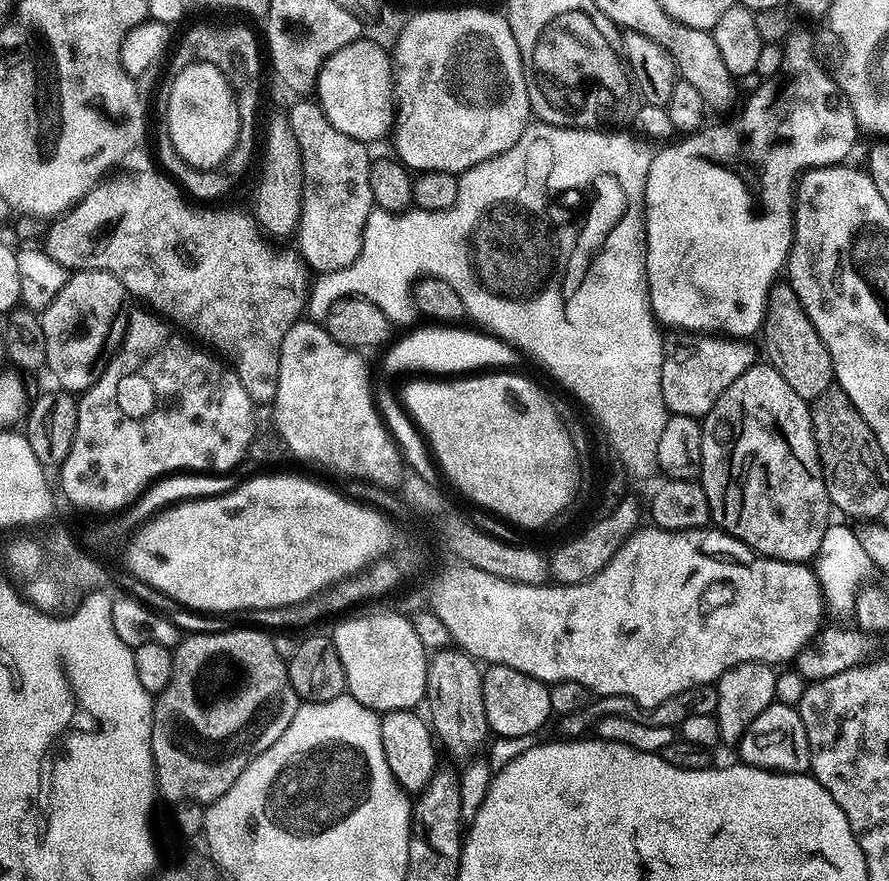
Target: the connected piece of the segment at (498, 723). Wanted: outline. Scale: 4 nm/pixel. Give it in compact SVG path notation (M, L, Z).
M489 664L483 669L482 672L482 702L486 706L486 722L488 723L489 729L496 736L536 736L539 733L539 728L547 722L548 716L553 715L552 707L550 706L550 694L548 693L549 685L545 684L543 680L534 678L530 674L526 674L522 670L514 670L514 666L502 666L501 664Z

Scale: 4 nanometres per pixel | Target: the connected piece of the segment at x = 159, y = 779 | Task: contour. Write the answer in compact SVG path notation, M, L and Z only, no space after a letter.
M247 627L233 632L188 634L173 651L174 672L166 690L158 693L152 706L152 753L156 786L163 799L165 796L171 802L193 800L205 806L214 803L234 786L234 778L246 770L250 761L286 734L286 726L294 718L298 697L294 686L290 686L287 663L274 650L267 631Z

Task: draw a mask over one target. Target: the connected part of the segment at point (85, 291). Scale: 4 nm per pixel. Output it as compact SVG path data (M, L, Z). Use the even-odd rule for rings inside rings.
M85 268L69 275L66 286L58 290L58 298L39 313L42 334L46 334L46 368L52 371L63 391L83 394L102 371L104 347L116 328L116 319L124 308L126 293L114 274Z

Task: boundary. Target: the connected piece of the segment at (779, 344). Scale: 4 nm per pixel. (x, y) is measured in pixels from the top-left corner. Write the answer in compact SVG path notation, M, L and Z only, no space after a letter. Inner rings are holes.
M777 282L768 291L768 301L764 311L762 337L764 336L764 352L767 363L771 364L786 383L806 401L814 401L830 387L833 387L832 359L830 350L822 338L818 338L818 330L814 330L814 322L802 310L802 302L798 302L798 294L794 294L791 284Z

